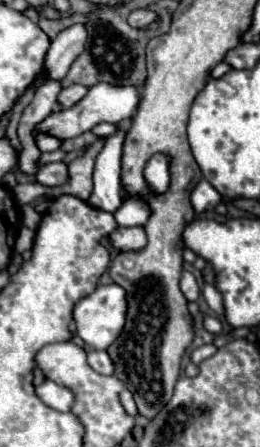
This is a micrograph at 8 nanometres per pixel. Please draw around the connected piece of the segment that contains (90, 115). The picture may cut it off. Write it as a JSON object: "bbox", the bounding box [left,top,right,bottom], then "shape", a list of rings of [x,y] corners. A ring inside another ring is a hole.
{"bbox":[32,83,138,141],"shape":[[[98,83],[96,87],[90,87],[88,93],[70,109],[60,109],[60,111],[52,111],[44,121],[40,121],[34,131],[32,137],[36,139],[38,133],[46,133],[52,135],[60,141],[66,139],[74,139],[86,131],[90,131],[94,125],[108,121],[108,123],[122,123],[126,119],[130,119],[134,115],[134,109],[138,105],[138,93],[134,87],[108,87],[108,83]]]}

